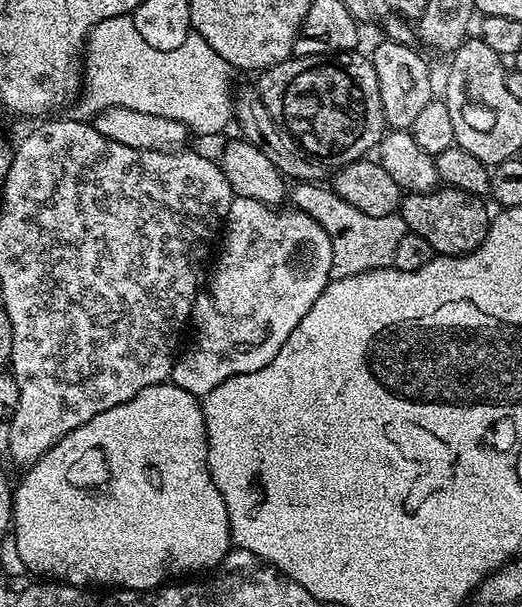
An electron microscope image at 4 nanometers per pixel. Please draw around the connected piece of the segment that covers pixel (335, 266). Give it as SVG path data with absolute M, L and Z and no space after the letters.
M298 181L290 187L287 198L298 211L307 212L329 234L333 246L332 279L340 280L371 269L390 267L398 243L408 232L404 220L397 212L373 218L372 215L349 206L330 187L323 186L317 182Z

